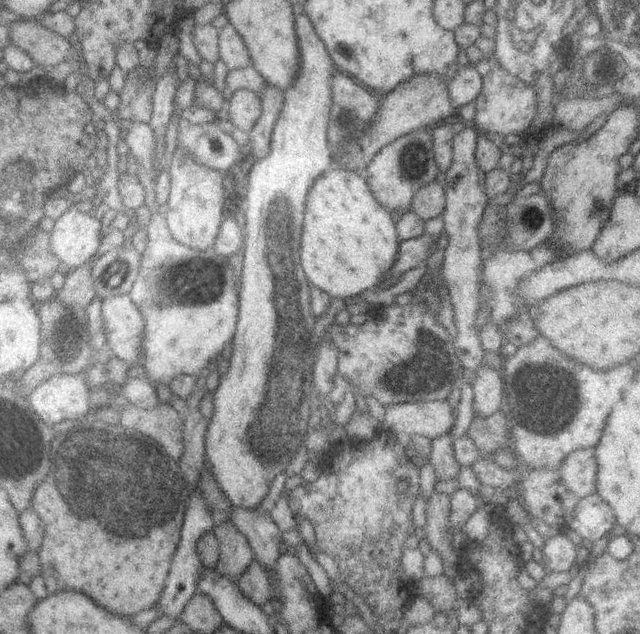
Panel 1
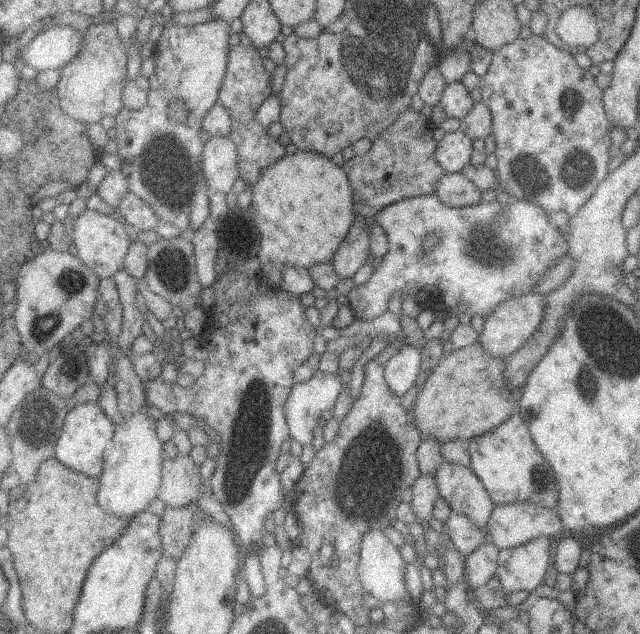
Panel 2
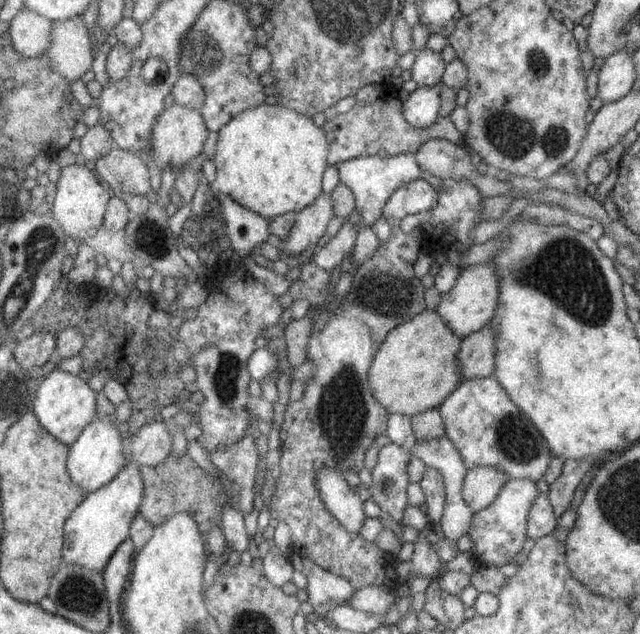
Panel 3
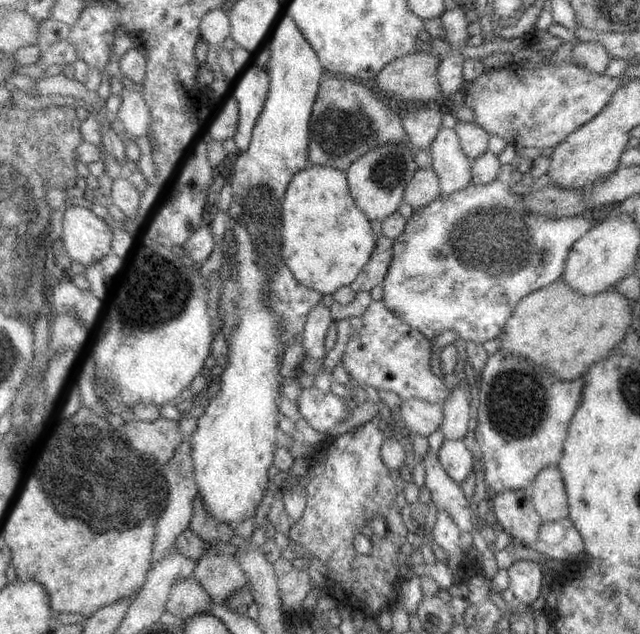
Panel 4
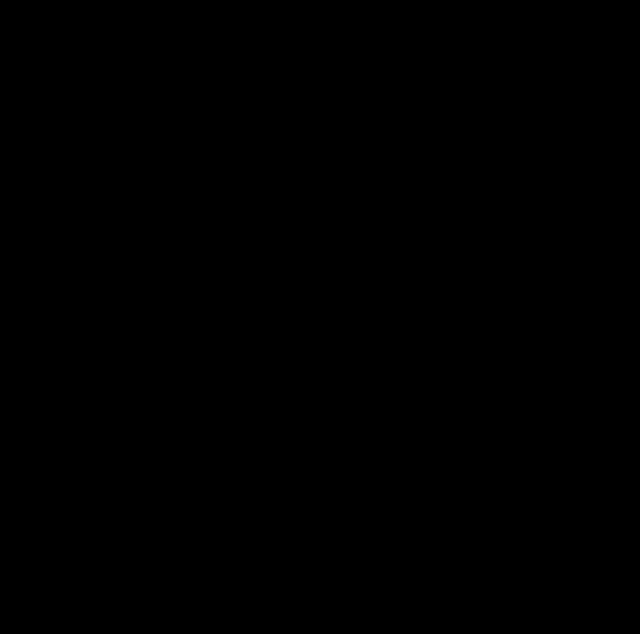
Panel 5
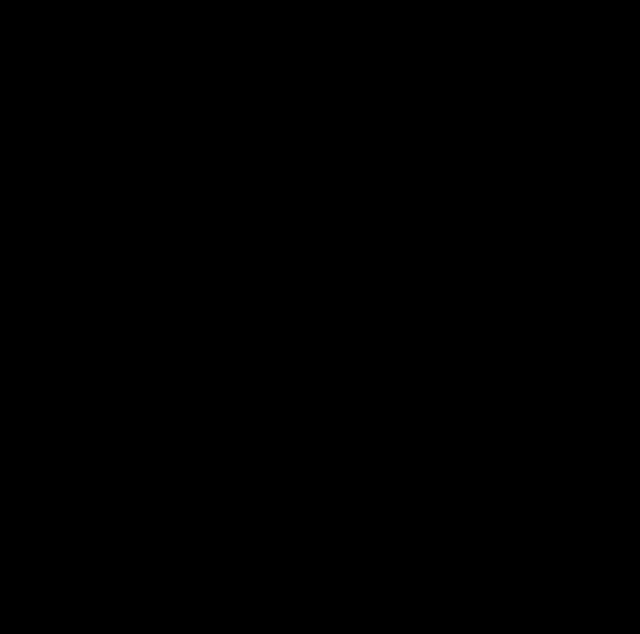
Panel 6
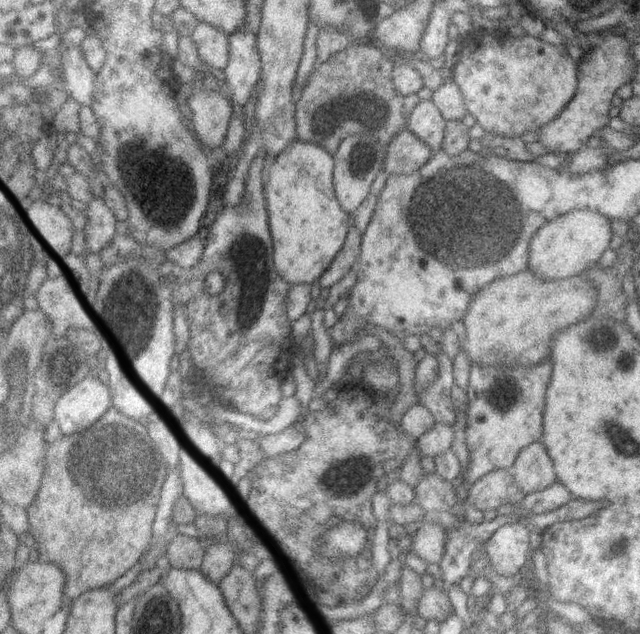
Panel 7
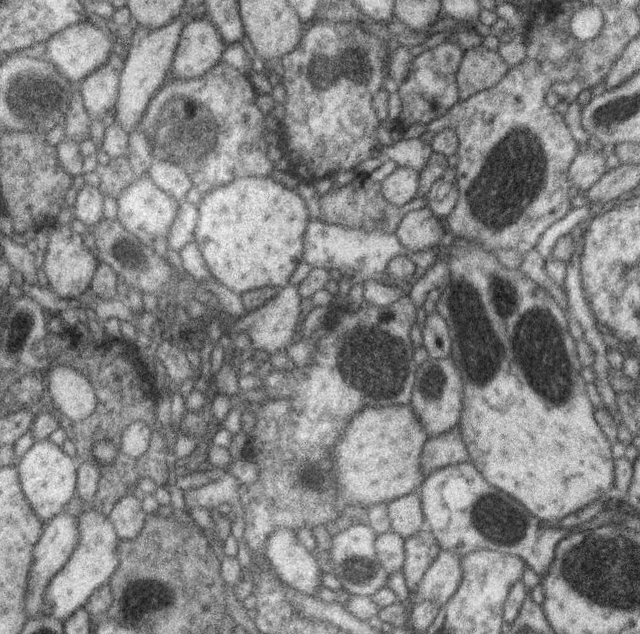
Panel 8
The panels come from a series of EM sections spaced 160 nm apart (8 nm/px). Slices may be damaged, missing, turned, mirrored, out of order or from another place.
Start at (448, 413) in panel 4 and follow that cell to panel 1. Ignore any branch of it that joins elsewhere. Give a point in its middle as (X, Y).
(488, 389)

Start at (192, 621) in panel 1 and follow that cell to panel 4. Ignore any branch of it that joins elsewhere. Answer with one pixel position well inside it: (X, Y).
(189, 600)

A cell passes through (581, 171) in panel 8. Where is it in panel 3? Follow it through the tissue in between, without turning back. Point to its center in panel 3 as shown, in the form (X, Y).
(615, 79)

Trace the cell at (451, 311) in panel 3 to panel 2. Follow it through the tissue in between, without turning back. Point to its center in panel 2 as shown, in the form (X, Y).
(514, 321)

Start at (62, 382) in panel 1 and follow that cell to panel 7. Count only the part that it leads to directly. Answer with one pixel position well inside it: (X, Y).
(87, 404)

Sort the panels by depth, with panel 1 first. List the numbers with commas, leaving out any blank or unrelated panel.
1, 4, 7, 2, 3, 8

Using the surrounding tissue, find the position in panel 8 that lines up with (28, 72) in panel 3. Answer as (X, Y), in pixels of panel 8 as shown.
(23, 134)

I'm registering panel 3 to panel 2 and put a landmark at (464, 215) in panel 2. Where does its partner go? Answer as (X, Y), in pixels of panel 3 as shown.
(442, 171)

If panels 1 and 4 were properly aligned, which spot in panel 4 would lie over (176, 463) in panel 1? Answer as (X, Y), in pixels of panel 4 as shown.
(163, 462)

